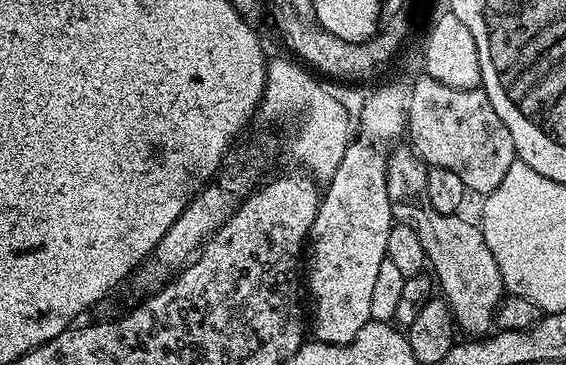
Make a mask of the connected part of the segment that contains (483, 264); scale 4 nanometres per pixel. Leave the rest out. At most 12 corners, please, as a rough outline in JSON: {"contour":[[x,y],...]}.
{"contour":[[397,146],[385,169],[392,217],[468,337],[493,330],[506,292],[479,222],[438,213],[429,166]]}

